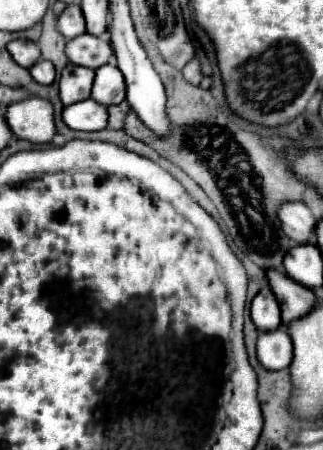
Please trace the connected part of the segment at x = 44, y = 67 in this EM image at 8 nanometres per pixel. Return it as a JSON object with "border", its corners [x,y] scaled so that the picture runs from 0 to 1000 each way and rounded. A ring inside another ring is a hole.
{"border":[[[124,131],[99,153],[93,153],[93,167],[105,171],[105,180],[118,180],[124,189],[155,189],[173,171],[173,158],[167,158],[167,144],[155,136],[136,136]]]}

